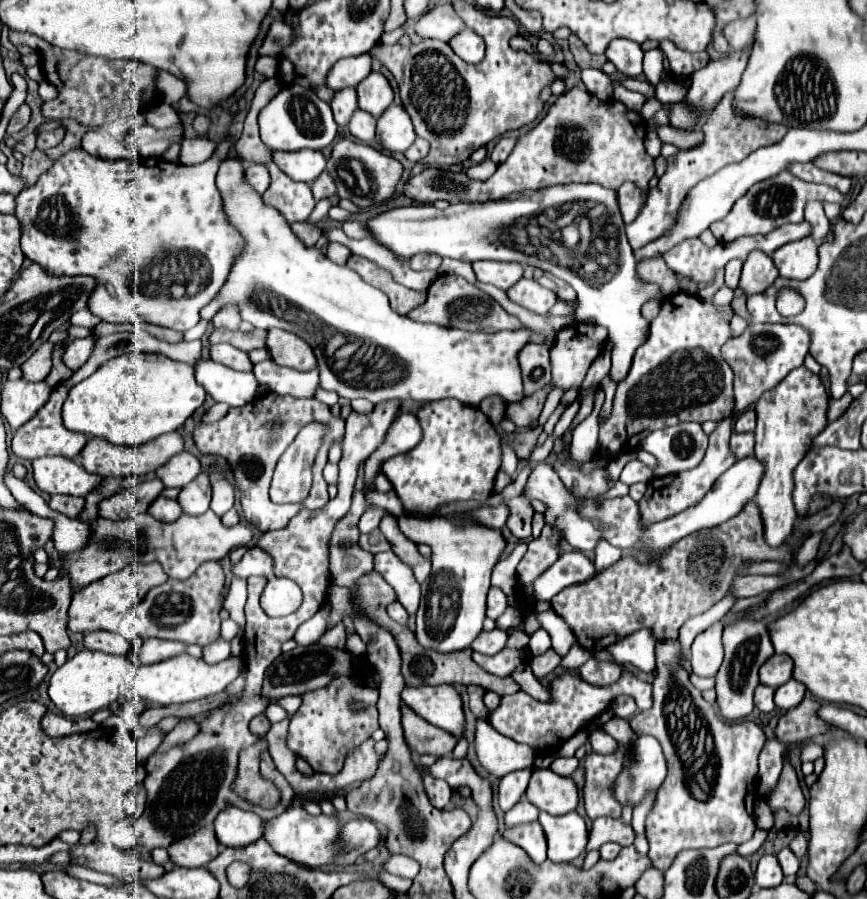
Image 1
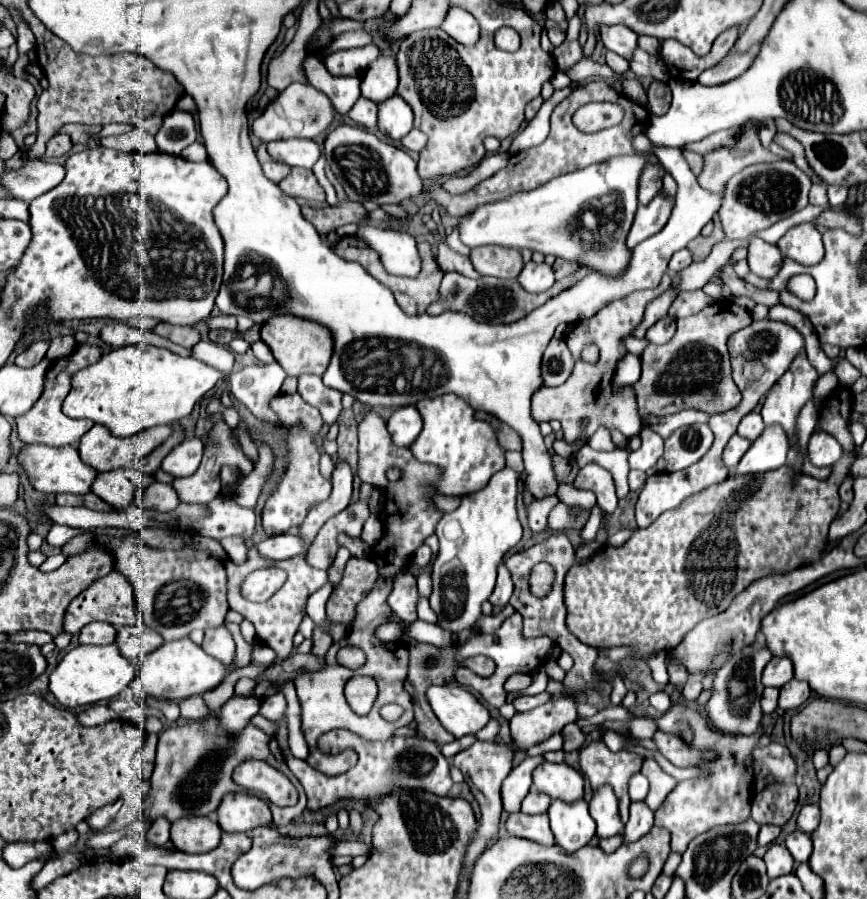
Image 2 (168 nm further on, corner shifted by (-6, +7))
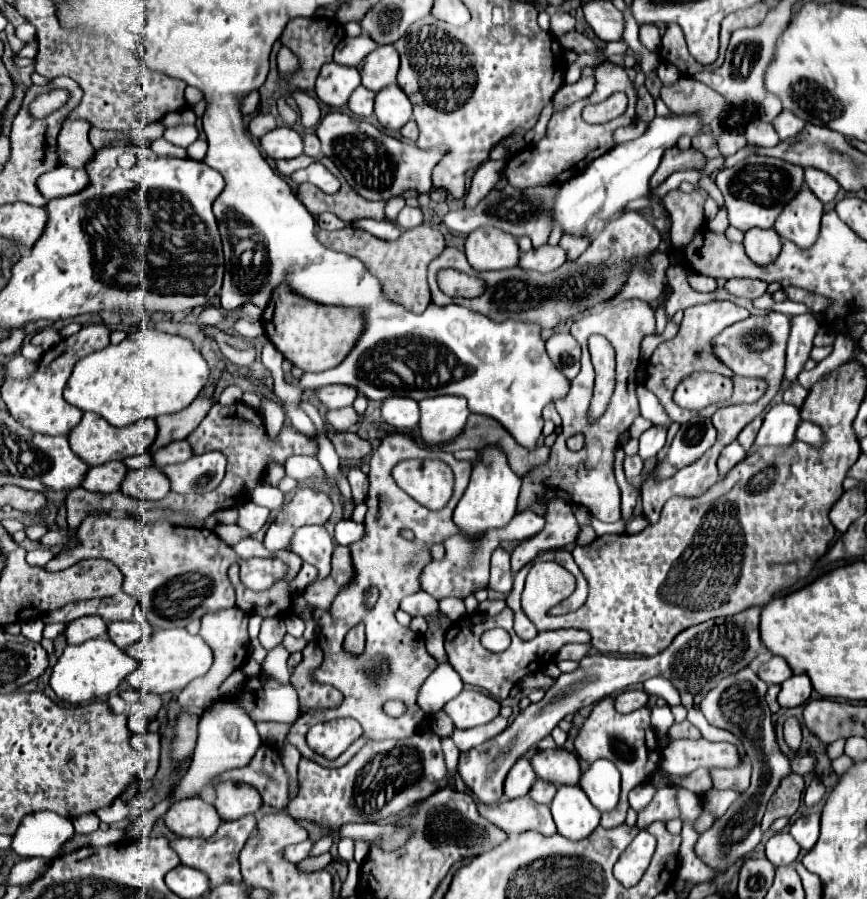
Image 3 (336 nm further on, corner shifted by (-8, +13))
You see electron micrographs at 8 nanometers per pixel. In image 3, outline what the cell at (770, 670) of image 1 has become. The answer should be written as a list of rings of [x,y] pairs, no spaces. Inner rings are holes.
[[[772,657],[760,665],[758,677],[766,683],[784,683],[788,677],[792,677],[792,669],[782,657]]]

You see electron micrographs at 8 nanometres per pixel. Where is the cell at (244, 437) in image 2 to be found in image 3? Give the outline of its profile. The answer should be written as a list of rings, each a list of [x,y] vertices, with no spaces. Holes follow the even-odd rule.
[[[264,480],[251,493],[250,501],[270,510],[279,509],[284,503],[284,494],[278,488],[270,486]]]

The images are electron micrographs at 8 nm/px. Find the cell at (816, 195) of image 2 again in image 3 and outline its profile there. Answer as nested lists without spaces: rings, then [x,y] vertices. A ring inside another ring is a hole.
[[[808,167],[806,169],[806,187],[822,201],[822,203],[828,203],[836,197],[840,185],[830,177],[830,175],[824,175],[824,171],[816,171],[814,167]]]

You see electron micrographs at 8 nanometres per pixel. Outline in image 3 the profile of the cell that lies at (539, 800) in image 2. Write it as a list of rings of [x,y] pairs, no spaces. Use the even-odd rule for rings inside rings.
[[[536,779],[536,783],[532,785],[530,793],[528,793],[536,803],[542,803],[542,805],[550,805],[550,801],[554,799],[556,795],[556,785],[548,783],[548,781],[542,781],[542,779]]]

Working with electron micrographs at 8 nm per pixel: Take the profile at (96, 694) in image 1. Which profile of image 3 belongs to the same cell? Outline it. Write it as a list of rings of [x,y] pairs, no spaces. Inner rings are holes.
[[[108,637],[90,639],[80,645],[66,645],[64,653],[60,655],[58,663],[52,669],[50,687],[54,689],[60,701],[66,701],[72,705],[94,701],[98,697],[104,697],[116,691],[120,681],[126,675],[130,675],[136,669],[136,665],[138,663],[130,655],[126,655],[126,651],[116,647]]]

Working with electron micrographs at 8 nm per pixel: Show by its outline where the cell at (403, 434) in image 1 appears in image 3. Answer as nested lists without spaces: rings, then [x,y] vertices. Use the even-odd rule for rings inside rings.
[[[390,397],[382,403],[382,419],[396,429],[414,429],[420,421],[418,403],[410,397]]]

